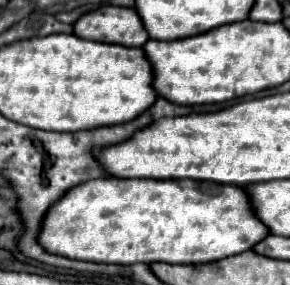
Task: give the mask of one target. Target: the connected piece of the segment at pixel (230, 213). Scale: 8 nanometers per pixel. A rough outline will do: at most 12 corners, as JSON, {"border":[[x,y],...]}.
{"border":[[100,178],[42,222],[50,254],[206,264],[268,234],[240,186]]}

